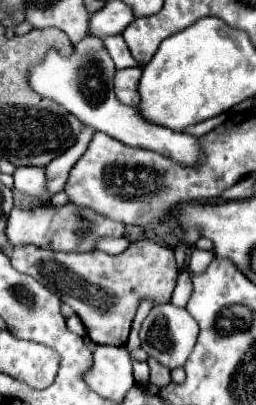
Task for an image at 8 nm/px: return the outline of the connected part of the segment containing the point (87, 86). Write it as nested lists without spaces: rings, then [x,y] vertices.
[[[87,34],[79,44],[73,46],[73,52],[69,56],[63,56],[55,48],[51,48],[39,64],[29,66],[29,86],[39,96],[49,98],[59,106],[63,106],[67,112],[77,116],[83,124],[107,132],[111,138],[117,138],[127,146],[155,150],[167,158],[175,158],[175,162],[179,164],[193,164],[193,166],[199,164],[203,160],[203,152],[195,136],[175,132],[165,126],[157,126],[145,120],[137,108],[121,104],[117,100],[113,90],[115,72],[117,68],[107,48],[103,46],[103,38],[95,34]]]

